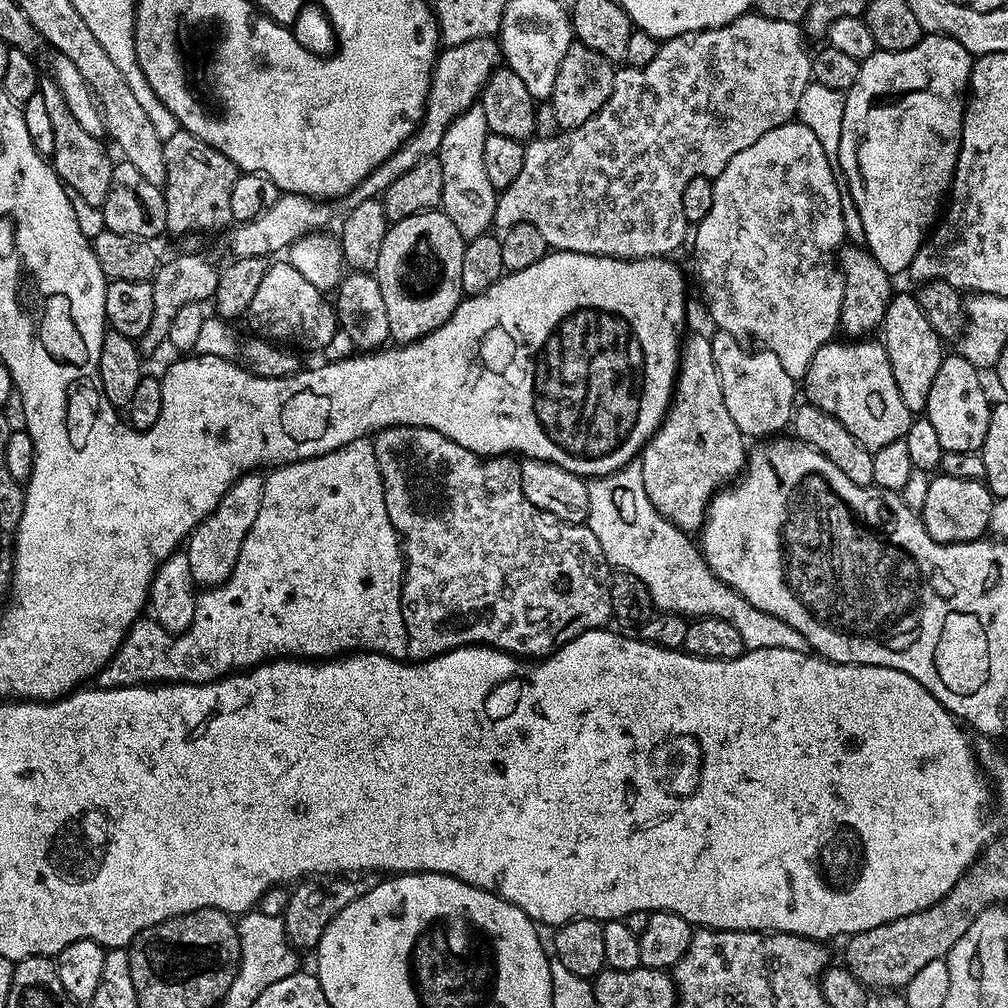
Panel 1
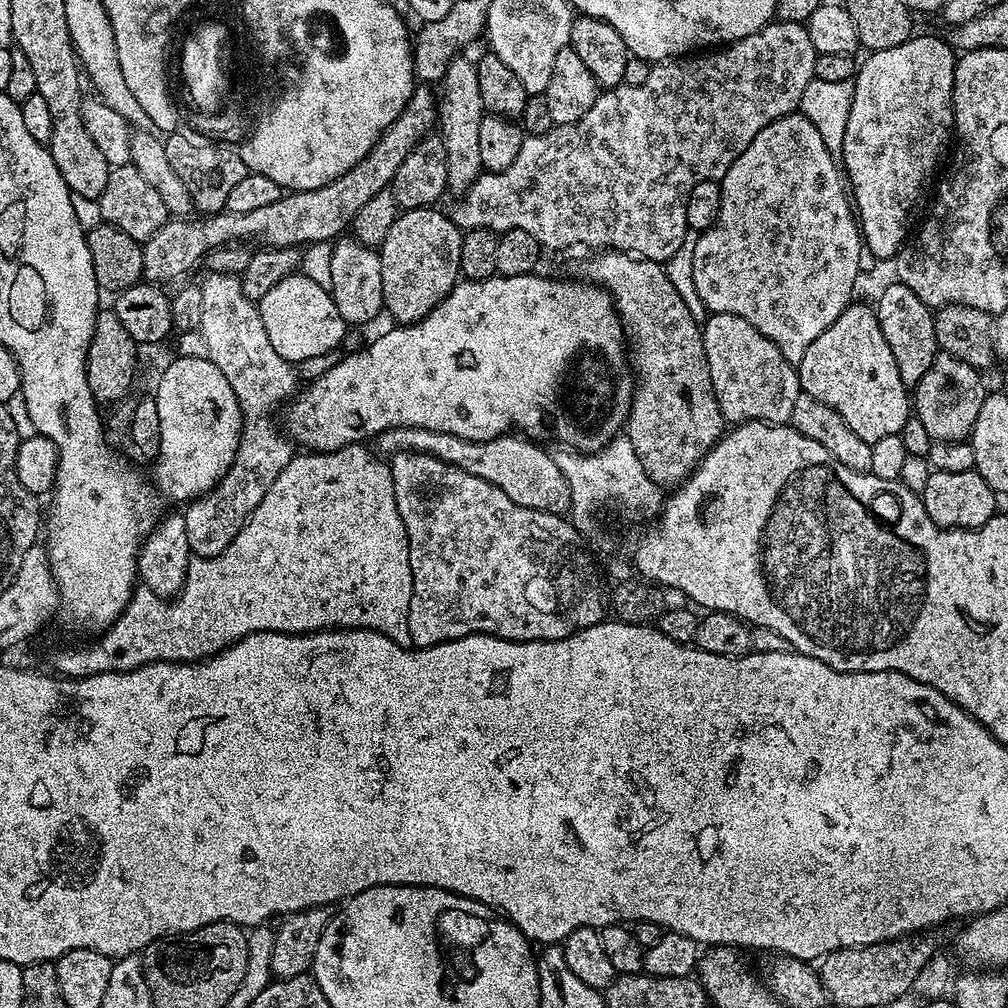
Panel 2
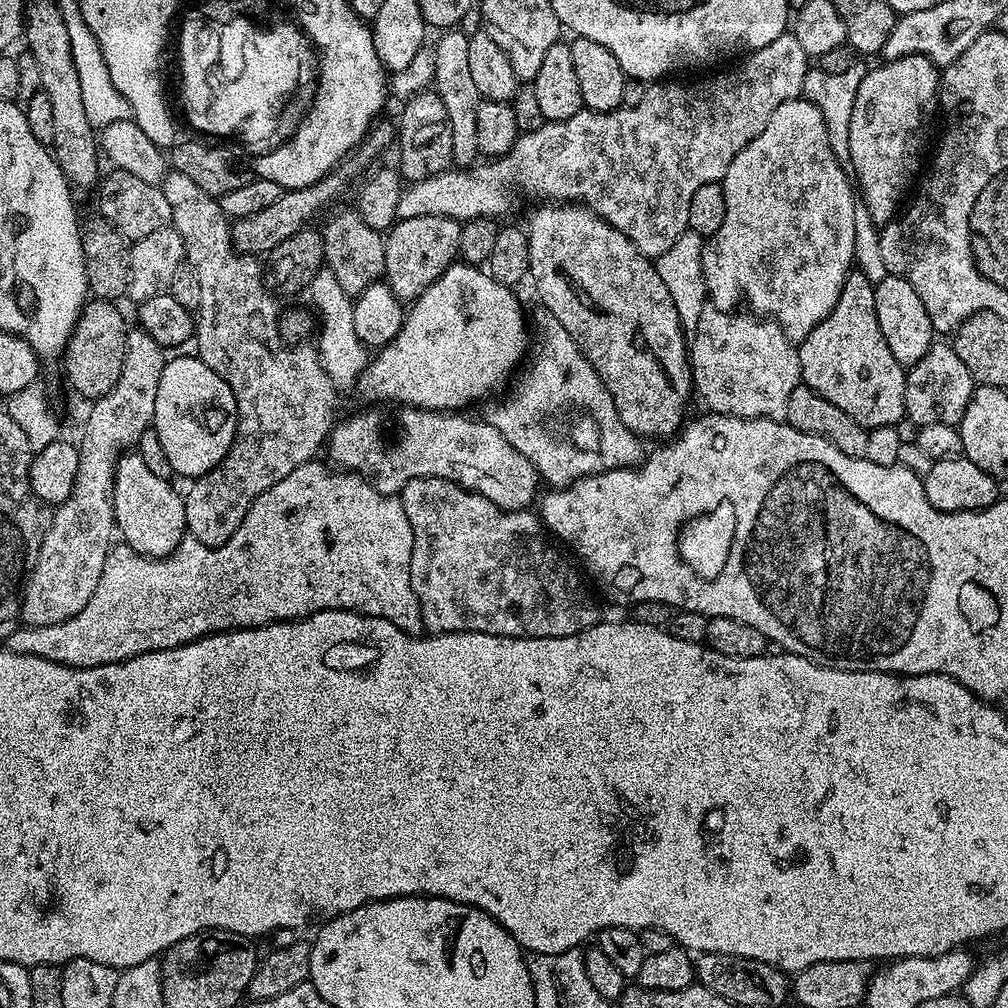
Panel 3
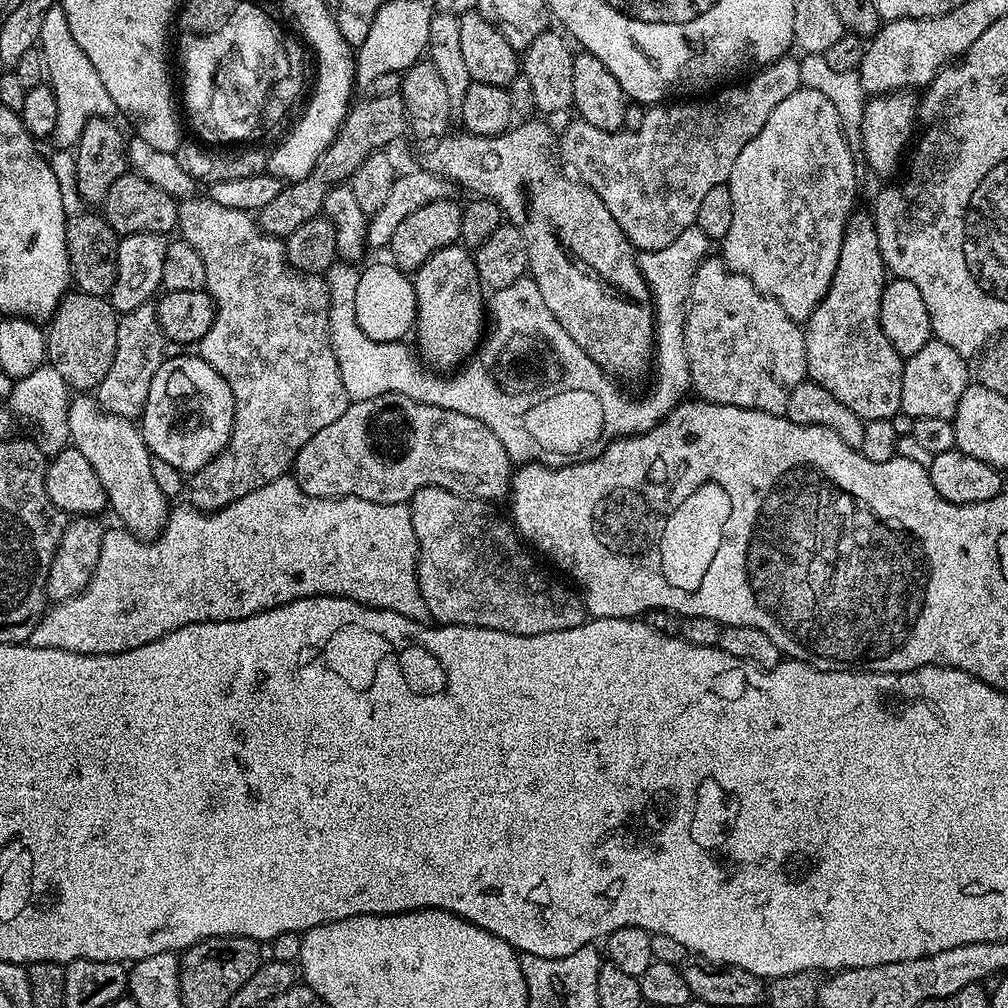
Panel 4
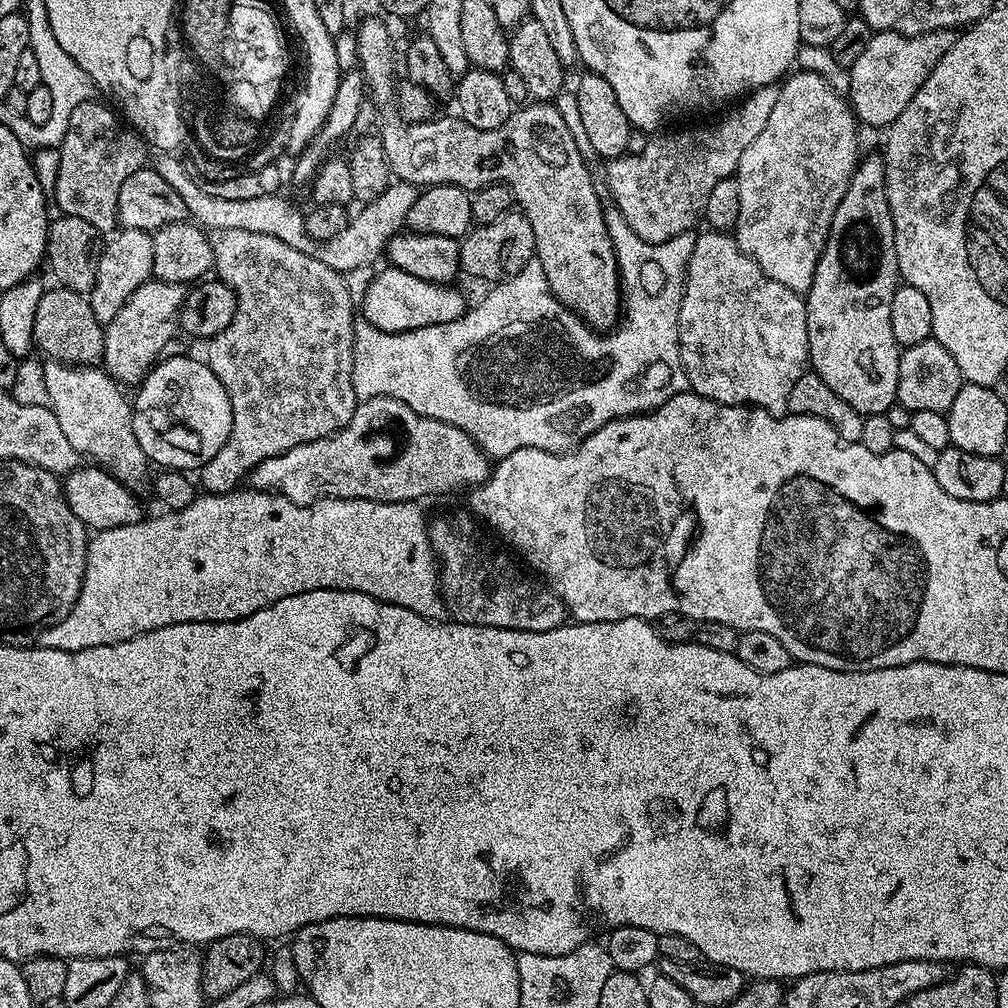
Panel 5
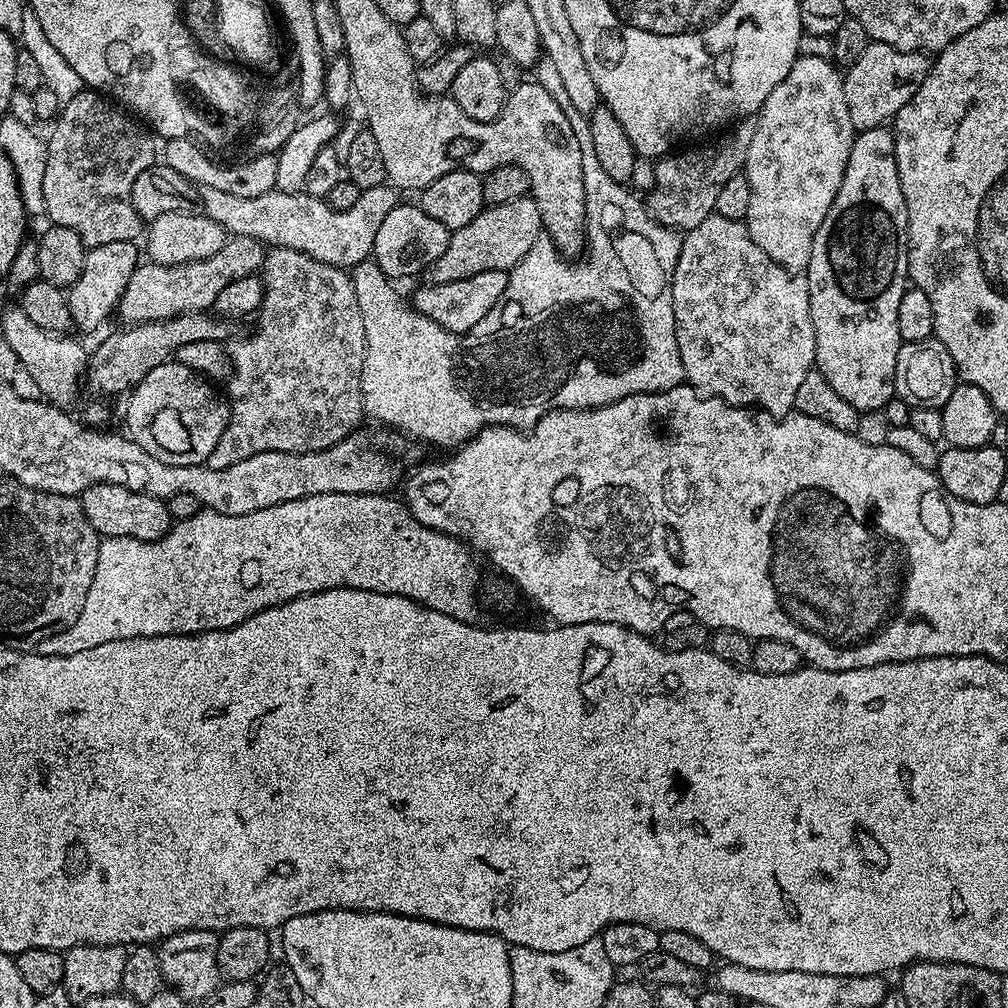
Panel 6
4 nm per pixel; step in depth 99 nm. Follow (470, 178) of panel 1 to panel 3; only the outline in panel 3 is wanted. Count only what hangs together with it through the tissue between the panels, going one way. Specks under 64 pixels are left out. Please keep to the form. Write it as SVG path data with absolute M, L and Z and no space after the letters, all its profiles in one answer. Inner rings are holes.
M444 30L439 33L436 46L431 49L434 58L432 83L446 109L447 124L450 126L451 154L453 161L460 166L471 165L479 155L475 137L475 115L480 104L480 95L474 87L470 74L468 42L469 33L464 30Z

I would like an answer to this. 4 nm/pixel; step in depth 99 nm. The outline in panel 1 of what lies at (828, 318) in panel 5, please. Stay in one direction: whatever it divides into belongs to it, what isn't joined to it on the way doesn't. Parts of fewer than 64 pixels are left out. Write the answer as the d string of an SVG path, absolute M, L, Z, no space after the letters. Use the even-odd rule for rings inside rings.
M876 338L844 342L848 344L829 342L822 345L818 354L814 354L802 381L803 395L804 392L808 395L805 396L807 403L818 406L826 410L826 414L838 418L838 422L842 422L842 426L846 426L846 430L854 434L856 441L869 450L887 446L895 440L903 440L914 419L914 414L906 406L906 402L902 402L902 394L898 394L898 382L894 382L894 370L890 370L890 358L883 343L879 339L872 339Z

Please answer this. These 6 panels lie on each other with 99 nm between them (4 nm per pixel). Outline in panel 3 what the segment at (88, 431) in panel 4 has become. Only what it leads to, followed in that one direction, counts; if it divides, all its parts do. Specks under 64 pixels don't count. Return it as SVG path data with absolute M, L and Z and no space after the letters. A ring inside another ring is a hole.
M129 450L116 461L114 474L114 514L119 539L139 556L168 556L186 535L184 498L167 480L149 471L136 450Z

